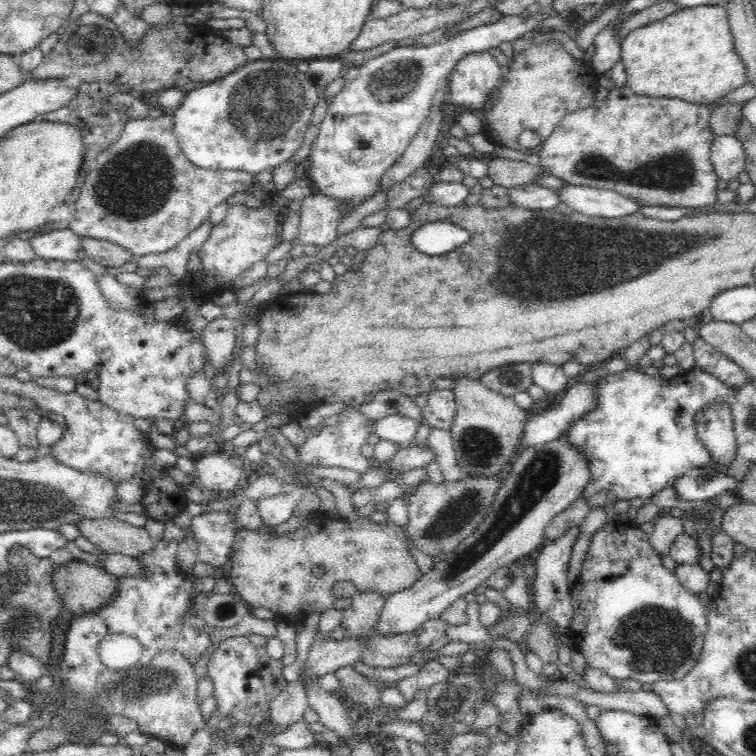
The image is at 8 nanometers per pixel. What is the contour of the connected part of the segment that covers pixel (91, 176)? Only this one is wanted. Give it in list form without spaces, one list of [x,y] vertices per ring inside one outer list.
[[[164,111],[157,118],[132,119],[125,124],[121,136],[96,158],[93,170],[86,175],[85,186],[75,205],[74,219],[69,224],[72,232],[79,237],[92,237],[120,245],[133,256],[166,252],[208,220],[211,209],[226,202],[236,192],[244,193],[256,184],[256,179],[246,172],[194,167],[177,144],[174,119],[172,112]]]

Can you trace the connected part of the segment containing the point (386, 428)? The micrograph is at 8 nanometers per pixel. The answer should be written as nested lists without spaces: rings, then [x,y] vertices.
[[[394,414],[376,421],[376,426],[373,428],[380,441],[388,441],[390,444],[401,447],[416,438],[417,426],[418,422],[413,419]]]

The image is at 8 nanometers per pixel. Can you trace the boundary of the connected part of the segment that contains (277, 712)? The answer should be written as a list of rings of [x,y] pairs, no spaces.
[[[294,682],[280,694],[269,710],[266,722],[276,724],[278,731],[288,728],[290,724],[302,720],[304,711],[308,708],[305,684]]]

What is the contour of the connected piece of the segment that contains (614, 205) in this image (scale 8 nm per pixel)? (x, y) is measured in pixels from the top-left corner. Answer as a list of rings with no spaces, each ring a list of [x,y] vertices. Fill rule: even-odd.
[[[564,184],[556,192],[560,203],[568,205],[572,211],[584,216],[621,218],[637,213],[637,209],[642,206],[636,200],[630,200],[610,190]]]

